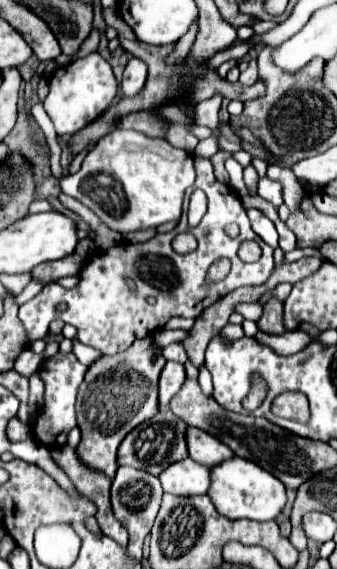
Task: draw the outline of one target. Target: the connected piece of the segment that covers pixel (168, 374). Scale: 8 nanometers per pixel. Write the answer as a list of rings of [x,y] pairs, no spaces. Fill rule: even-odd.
[[[166,362],[162,374],[160,374],[160,408],[168,408],[168,402],[172,400],[172,396],[180,390],[180,386],[184,384],[184,366],[176,364],[176,362]]]

